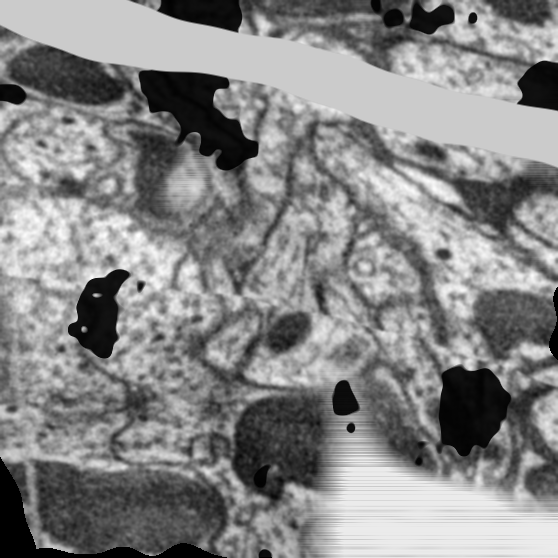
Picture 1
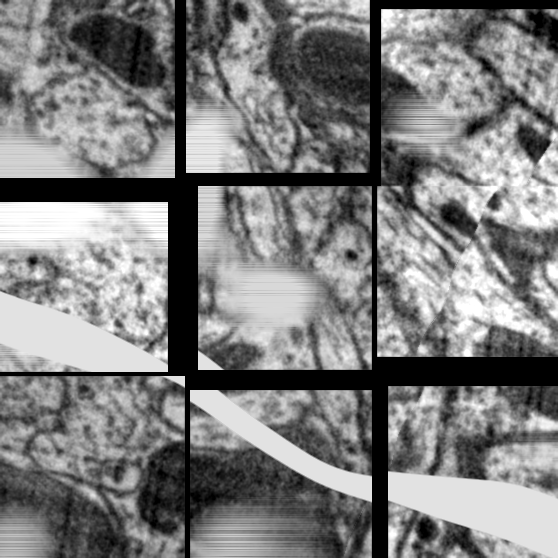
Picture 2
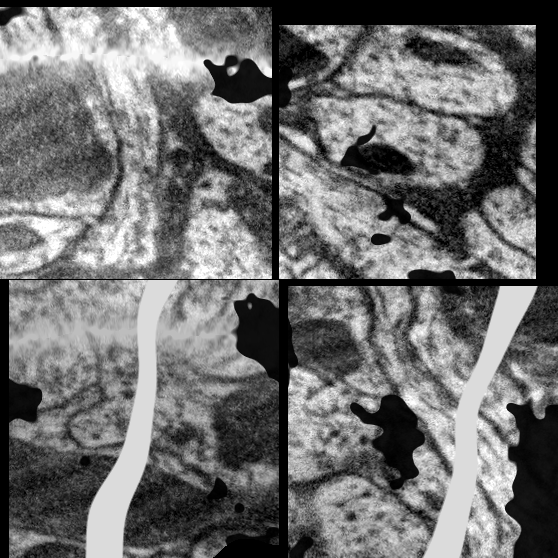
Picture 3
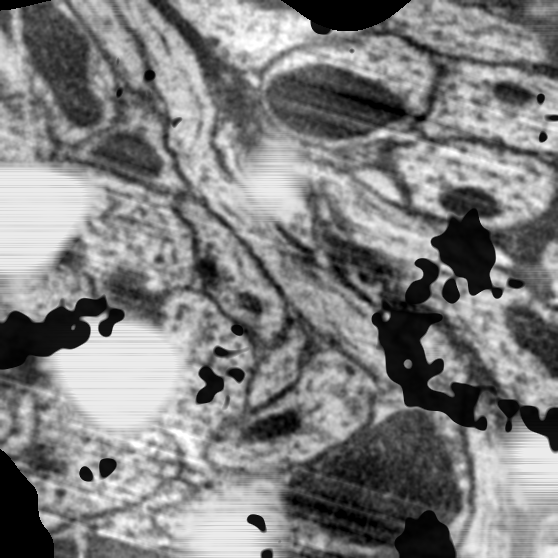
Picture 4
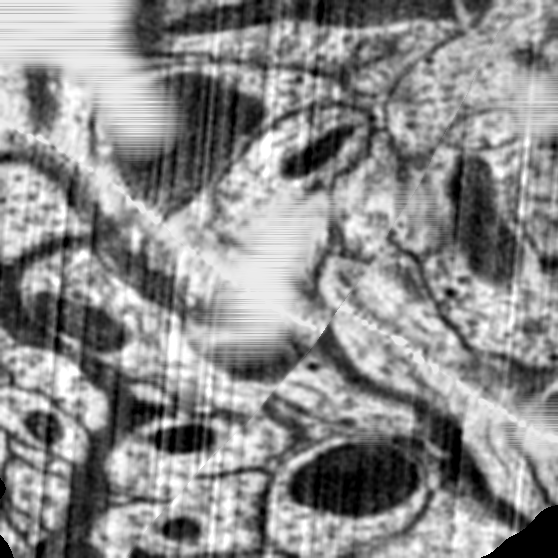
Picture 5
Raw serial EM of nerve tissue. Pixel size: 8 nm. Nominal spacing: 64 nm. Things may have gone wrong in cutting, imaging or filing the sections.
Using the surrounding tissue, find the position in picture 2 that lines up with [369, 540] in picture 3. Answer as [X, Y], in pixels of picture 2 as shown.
[122, 279]

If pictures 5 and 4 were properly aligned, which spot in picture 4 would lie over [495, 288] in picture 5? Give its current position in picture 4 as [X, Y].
[127, 245]

